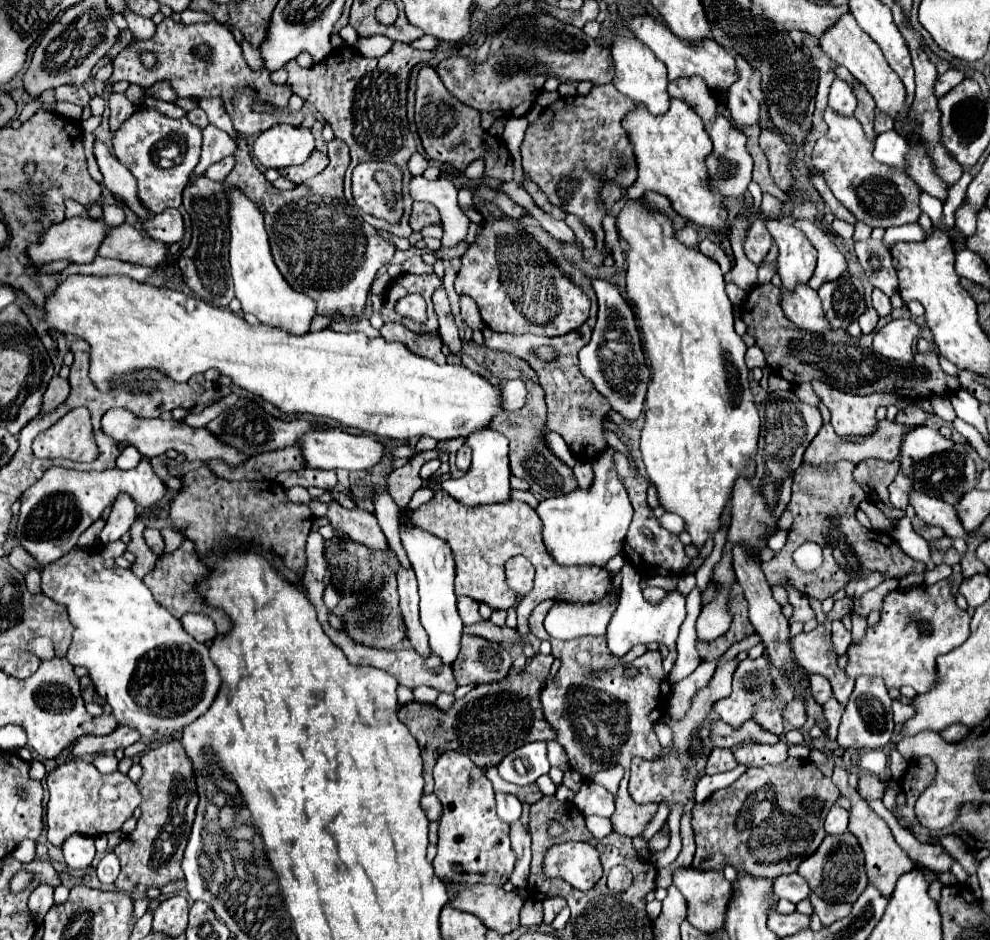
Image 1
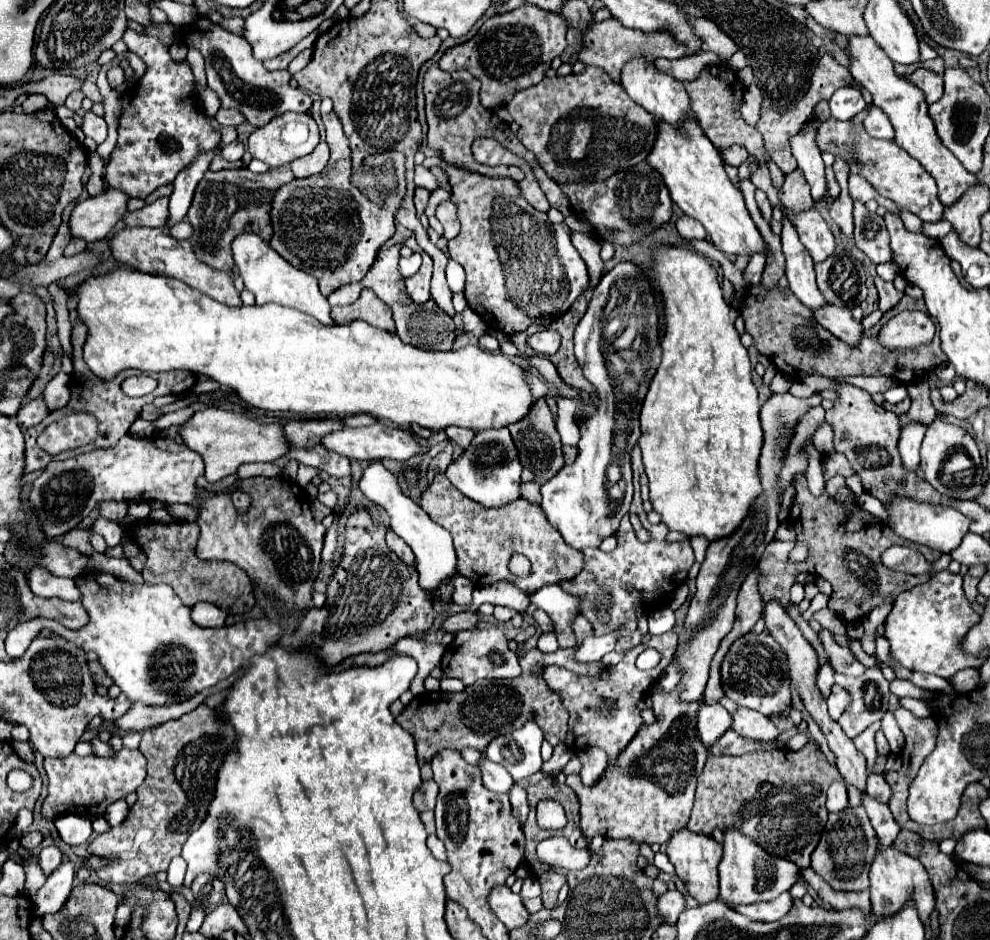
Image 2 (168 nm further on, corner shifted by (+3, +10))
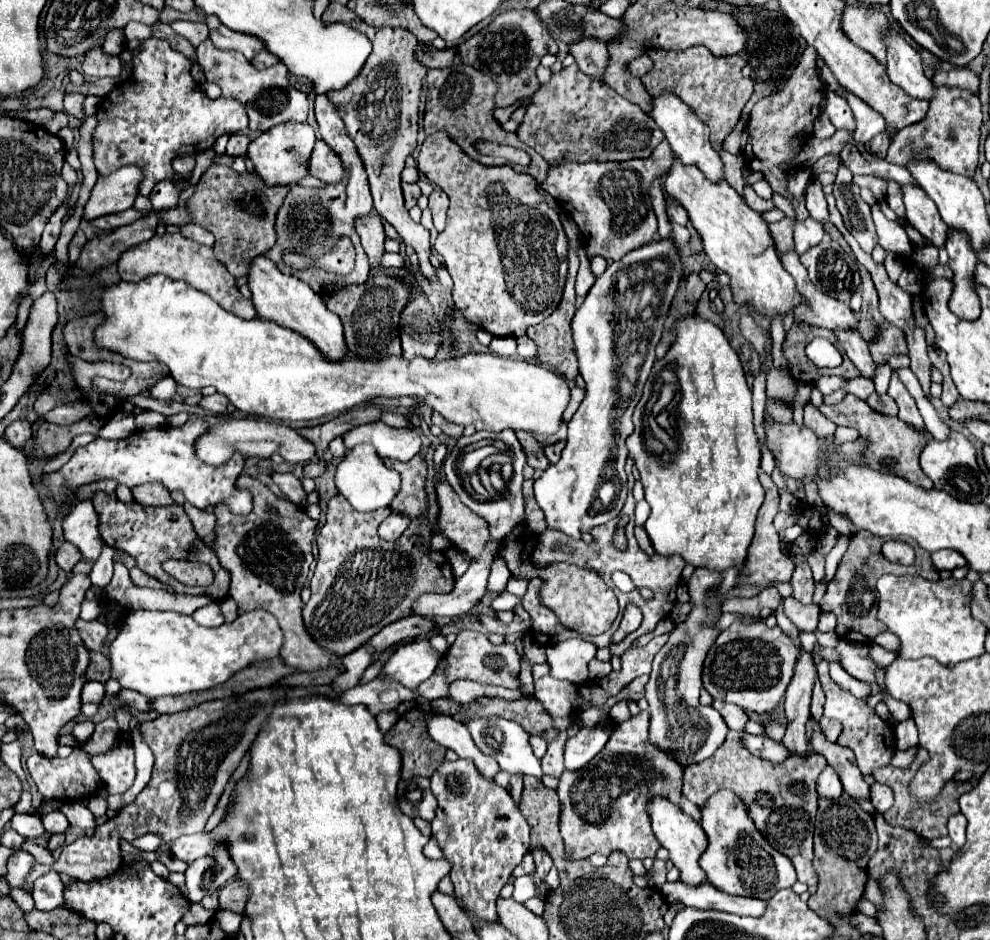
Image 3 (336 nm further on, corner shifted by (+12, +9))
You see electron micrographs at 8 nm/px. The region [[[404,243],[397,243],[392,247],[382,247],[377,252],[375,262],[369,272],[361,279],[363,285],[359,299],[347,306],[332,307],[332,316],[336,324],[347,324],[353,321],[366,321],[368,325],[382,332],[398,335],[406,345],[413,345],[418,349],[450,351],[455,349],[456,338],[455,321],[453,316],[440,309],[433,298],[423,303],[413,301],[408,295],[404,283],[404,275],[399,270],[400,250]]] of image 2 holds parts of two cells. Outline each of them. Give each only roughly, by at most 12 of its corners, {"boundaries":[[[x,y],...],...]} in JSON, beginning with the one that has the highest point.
{"boundaries":[[[404,243],[382,247],[360,284],[391,308],[396,335],[418,349],[455,349],[455,321],[408,295]],[[369,288],[332,307],[336,324],[356,320],[396,334],[391,308]]]}

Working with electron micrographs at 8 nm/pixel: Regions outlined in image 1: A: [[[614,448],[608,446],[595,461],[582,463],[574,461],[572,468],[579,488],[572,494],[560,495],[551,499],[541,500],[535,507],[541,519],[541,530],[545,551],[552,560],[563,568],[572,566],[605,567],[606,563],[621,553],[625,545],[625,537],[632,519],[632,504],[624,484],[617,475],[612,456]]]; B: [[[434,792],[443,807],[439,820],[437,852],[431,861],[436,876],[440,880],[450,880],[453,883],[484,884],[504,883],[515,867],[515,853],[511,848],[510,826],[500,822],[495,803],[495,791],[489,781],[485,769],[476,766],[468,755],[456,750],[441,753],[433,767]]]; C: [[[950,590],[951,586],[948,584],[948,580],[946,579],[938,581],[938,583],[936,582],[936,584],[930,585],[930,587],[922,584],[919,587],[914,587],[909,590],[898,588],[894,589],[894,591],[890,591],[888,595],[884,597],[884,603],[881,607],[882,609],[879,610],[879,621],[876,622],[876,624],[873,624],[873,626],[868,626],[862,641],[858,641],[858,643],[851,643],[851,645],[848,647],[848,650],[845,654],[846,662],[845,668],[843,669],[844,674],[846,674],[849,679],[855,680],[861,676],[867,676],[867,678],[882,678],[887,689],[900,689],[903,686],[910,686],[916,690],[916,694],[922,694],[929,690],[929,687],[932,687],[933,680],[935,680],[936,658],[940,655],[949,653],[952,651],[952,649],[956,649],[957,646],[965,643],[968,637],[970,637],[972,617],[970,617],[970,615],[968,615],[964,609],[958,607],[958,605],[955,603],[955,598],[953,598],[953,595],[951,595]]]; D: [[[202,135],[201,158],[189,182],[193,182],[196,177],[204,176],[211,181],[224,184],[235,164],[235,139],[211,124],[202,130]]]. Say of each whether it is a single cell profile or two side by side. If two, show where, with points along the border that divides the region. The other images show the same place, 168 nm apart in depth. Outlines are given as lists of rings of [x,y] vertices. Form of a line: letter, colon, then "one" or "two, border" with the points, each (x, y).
A: two, border (591, 464), (594, 475), (593, 482), (586, 489), (578, 488)
B: one
C: one
D: two, border (232, 155), (230, 154), (214, 162), (203, 173), (204, 175)

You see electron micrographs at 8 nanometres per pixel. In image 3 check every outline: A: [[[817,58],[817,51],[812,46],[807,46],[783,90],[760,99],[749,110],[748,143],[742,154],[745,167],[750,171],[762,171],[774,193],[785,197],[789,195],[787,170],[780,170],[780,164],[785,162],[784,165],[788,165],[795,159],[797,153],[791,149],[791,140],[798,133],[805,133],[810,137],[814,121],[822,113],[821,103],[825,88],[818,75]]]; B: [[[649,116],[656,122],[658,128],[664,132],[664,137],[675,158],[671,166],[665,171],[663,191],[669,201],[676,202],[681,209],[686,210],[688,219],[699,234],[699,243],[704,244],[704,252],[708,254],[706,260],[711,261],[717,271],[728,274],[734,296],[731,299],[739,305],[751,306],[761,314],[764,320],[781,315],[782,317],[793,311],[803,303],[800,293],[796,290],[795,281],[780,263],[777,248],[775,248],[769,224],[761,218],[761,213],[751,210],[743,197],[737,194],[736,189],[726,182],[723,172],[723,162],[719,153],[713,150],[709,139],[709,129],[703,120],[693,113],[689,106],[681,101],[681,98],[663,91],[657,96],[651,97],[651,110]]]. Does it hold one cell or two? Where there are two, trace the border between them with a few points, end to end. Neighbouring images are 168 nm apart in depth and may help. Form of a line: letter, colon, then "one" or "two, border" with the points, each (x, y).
A: one
B: two, border (675, 157), (685, 164), (694, 164), (711, 181), (724, 179)

